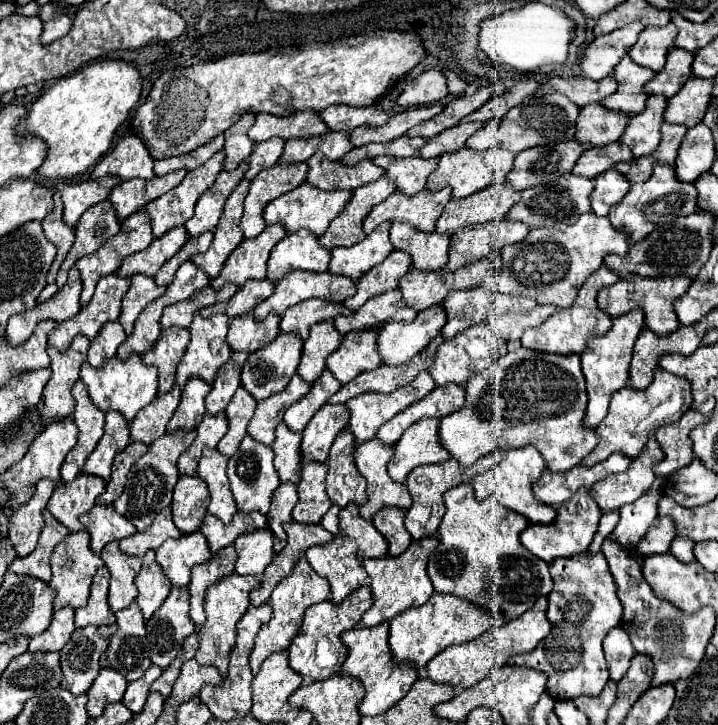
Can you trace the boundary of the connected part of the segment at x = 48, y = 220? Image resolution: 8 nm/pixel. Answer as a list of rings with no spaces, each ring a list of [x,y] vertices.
[[[54,192],[54,210],[44,218],[42,228],[44,228],[46,238],[58,248],[58,254],[56,254],[56,258],[48,270],[48,276],[46,276],[46,284],[52,284],[58,268],[62,266],[62,262],[64,262],[72,242],[74,242],[74,230],[70,226],[64,226],[64,222],[62,222],[62,202],[60,202],[58,192]]]

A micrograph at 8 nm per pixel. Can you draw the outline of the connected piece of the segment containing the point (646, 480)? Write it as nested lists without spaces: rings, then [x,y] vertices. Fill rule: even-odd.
[[[650,438],[644,446],[644,450],[630,462],[630,468],[626,472],[620,472],[616,476],[608,476],[600,482],[596,482],[590,488],[590,496],[596,500],[602,512],[620,510],[624,504],[630,504],[644,496],[652,482],[656,480],[652,466],[664,458],[658,442]]]

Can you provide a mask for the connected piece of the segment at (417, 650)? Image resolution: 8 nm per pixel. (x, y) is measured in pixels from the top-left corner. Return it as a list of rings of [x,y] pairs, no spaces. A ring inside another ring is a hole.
[[[432,594],[430,600],[418,608],[410,608],[408,612],[398,614],[390,620],[390,654],[392,660],[398,664],[410,664],[416,666],[418,678],[426,678],[426,664],[444,648],[452,644],[462,644],[468,640],[474,640],[484,630],[492,626],[502,626],[504,618],[488,618],[482,610],[476,610],[470,602],[464,602],[464,598],[452,598],[450,594]]]

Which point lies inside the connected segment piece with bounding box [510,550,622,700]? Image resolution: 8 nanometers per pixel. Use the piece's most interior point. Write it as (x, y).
(582, 606)

